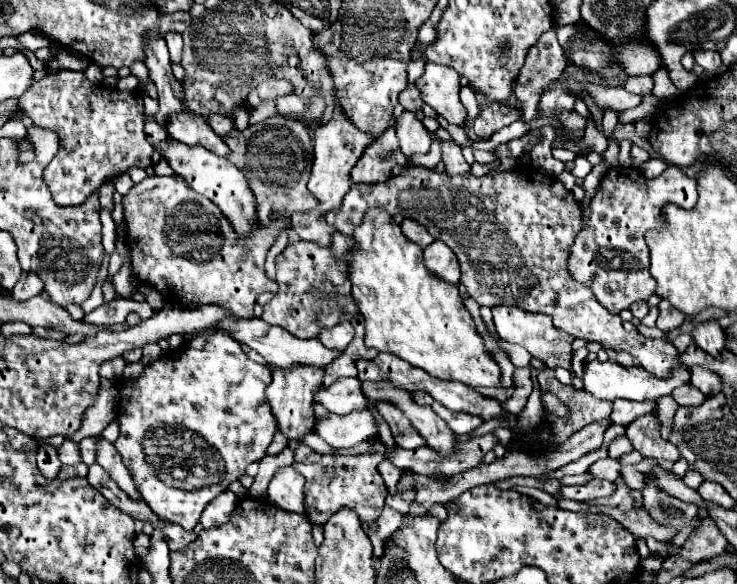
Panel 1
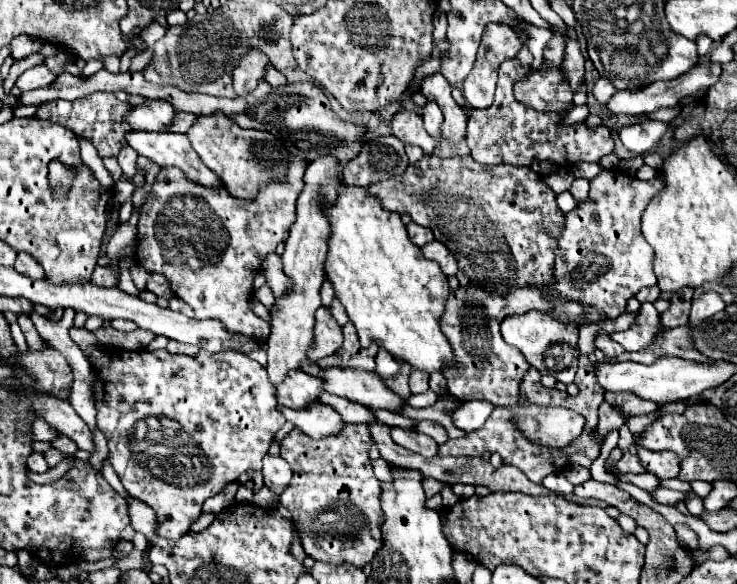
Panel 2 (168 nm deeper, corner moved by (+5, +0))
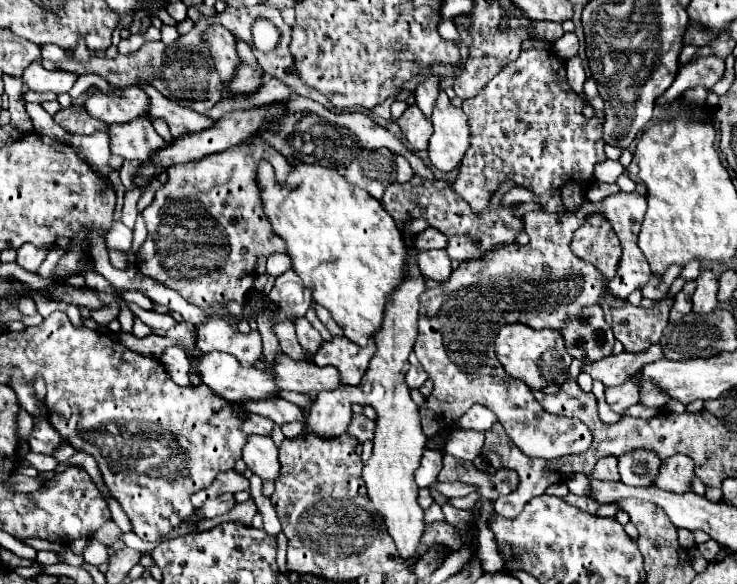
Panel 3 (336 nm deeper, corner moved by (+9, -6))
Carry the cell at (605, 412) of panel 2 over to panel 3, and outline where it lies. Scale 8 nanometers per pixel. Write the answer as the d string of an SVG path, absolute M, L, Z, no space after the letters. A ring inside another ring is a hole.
M628 382L616 388L606 388L606 402L614 412L624 412L628 406L638 404L638 390L640 386Z

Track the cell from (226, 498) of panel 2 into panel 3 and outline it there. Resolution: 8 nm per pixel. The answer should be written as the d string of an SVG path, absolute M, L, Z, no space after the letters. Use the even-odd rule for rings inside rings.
M230 470L230 474L220 474L220 476L216 478L216 482L212 482L210 488L200 490L198 494L194 494L192 504L194 504L194 508L202 508L202 504L204 504L206 500L218 498L220 494L226 494L226 492L236 494L236 492L240 492L240 490L248 490L248 480L246 480L242 474L238 474L236 470Z

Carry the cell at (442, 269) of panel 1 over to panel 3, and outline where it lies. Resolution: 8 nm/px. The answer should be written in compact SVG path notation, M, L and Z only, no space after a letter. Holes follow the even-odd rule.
M420 250L416 258L424 278L432 278L438 282L444 282L446 278L450 278L452 268L450 268L450 258L446 250Z

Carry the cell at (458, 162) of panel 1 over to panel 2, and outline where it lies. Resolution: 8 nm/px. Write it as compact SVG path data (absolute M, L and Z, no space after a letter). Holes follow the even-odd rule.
M426 102L426 106L422 108L422 118L424 118L424 128L430 136L434 136L436 140L440 140L440 124L442 124L442 112L438 108L438 104L434 102Z

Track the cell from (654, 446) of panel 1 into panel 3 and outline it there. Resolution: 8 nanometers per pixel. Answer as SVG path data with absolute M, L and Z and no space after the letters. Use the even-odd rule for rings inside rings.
M674 454L662 460L654 486L666 492L686 492L690 490L690 480L694 478L694 462L686 454Z

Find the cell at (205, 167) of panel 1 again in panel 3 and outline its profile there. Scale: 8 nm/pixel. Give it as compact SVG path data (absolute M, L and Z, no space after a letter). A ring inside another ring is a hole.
M136 118L126 126L110 126L110 148L112 154L122 156L124 160L150 162L152 154L170 146L162 140L150 124L150 118Z

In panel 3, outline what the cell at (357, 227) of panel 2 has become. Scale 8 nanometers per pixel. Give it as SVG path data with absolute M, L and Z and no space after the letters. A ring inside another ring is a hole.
M260 162L258 178L266 216L270 218L274 232L286 240L292 268L304 286L310 288L314 302L332 312L336 322L342 326L344 336L356 346L366 346L368 340L374 338L374 334L382 328L382 318L390 294L408 276L408 248L398 224L378 200L366 194L366 190L346 182L346 178L336 170L324 168L320 164L298 164L290 172L288 180L278 184L272 166L268 162Z

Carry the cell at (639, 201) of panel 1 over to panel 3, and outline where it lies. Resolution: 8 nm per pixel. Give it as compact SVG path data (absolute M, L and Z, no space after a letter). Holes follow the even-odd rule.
M616 192L600 202L584 202L584 206L574 212L528 212L524 216L530 236L526 246L502 246L478 262L460 264L442 286L422 292L414 352L434 382L432 394L420 408L426 436L444 434L472 404L482 404L498 416L510 440L530 458L554 460L568 454L582 454L590 448L592 432L584 422L546 412L520 378L506 374L496 358L494 338L500 326L512 322L522 322L538 330L562 330L584 306L600 304L606 292L614 300L624 302L634 290L640 290L652 276L638 248L638 232L644 214L646 196L638 192ZM594 212L602 214L612 224L622 246L616 276L608 284L598 268L570 250L572 232Z

